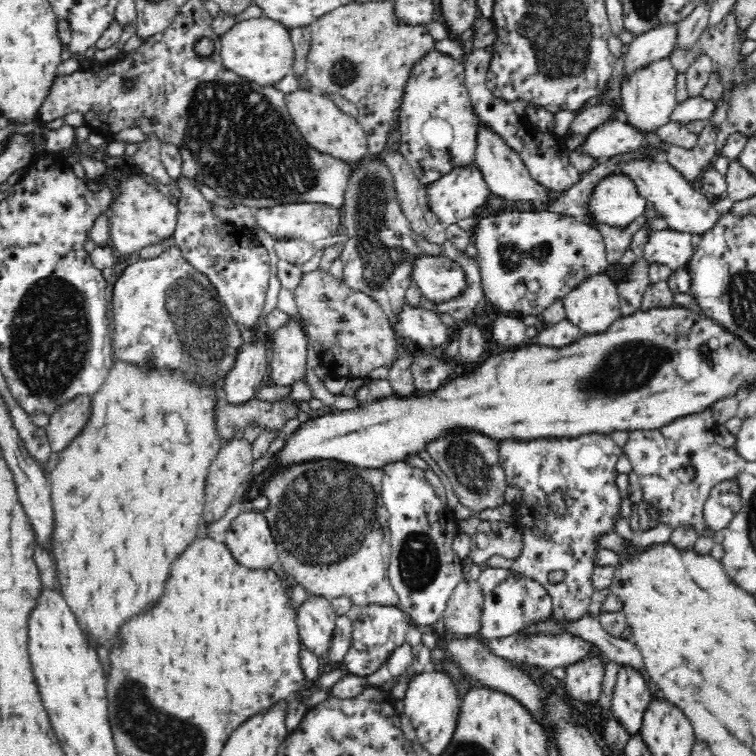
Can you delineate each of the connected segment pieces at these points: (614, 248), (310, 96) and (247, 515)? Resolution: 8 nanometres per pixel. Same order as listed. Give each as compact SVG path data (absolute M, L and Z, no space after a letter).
M642 215L636 218L636 220L626 228L616 228L600 223L600 226L597 228L606 243L606 258L609 263L620 261L620 258L622 258L629 247L632 236L636 231L641 229L646 222L646 216Z
M298 88L285 94L285 102L302 136L318 151L335 158L342 158L351 166L359 163L368 155L367 138L357 117L352 113L342 111L333 100L324 94L319 94L309 88Z
M251 506L242 508L225 531L225 543L241 564L251 569L270 568L279 560L276 541L266 515Z

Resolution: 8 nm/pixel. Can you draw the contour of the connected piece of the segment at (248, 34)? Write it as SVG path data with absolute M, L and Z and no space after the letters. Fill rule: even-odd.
M262 15L242 20L220 36L220 42L223 67L260 85L273 85L292 71L295 54L292 37L288 27L274 18Z

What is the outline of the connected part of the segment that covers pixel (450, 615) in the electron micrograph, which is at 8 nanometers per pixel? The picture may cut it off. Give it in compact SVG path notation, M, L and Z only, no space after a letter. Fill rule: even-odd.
M463 578L450 593L443 612L445 636L479 634L484 597L477 580Z

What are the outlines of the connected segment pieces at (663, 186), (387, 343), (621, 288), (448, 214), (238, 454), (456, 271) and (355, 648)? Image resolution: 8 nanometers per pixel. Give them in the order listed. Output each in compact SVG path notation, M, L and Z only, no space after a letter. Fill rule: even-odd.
M664 158L646 160L620 160L620 173L626 175L638 189L640 196L654 207L656 212L666 220L670 229L687 232L698 238L706 232L720 216L706 195L698 192L692 181L686 179L680 171L670 165Z
M320 267L304 273L293 293L307 326L309 342L318 352L319 364L326 368L328 377L347 380L367 377L380 366L392 366L399 338L388 315L370 295L352 289L343 277Z
M638 255L637 260L630 267L632 267L632 270L628 272L626 280L617 282L621 311L624 317L630 316L631 314L641 310L642 298L646 292L646 289L649 287L649 282L647 279L649 265L647 262Z
M474 163L464 166L456 165L448 174L430 184L430 187L426 187L426 189L428 189L432 210L446 225L470 218L478 207L486 204L491 192L480 167L476 167Z
M231 437L225 441L226 444L220 448L220 454L214 458L214 464L208 470L206 478L206 502L204 505L204 516L212 524L226 514L226 510L234 502L236 493L241 491L246 479L252 472L252 463L254 462L254 450L252 443L246 438Z
M444 254L418 256L412 280L434 304L458 298L470 288L466 270Z
M372 604L361 607L361 612L353 621L351 645L343 658L348 672L365 677L372 674L390 654L391 650L405 643L406 633L411 627L408 616L397 606Z

